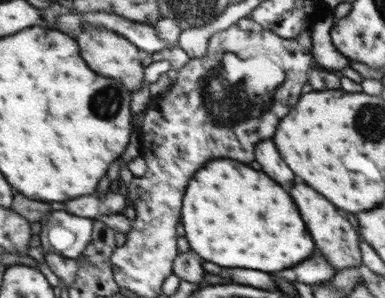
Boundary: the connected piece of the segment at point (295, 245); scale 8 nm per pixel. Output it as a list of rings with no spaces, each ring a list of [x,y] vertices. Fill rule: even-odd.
[[[212,160],[208,164],[204,164],[204,168],[200,168],[200,172],[196,172],[196,180],[192,180],[192,184],[188,184],[188,196],[184,196],[184,216],[182,216],[182,226],[184,226],[184,232],[186,232],[186,238],[188,238],[188,244],[190,248],[206,262],[212,262],[212,264],[218,264],[218,266],[224,266],[224,268],[250,268],[250,270],[260,270],[260,272],[278,272],[278,270],[284,270],[284,268],[290,268],[294,264],[298,264],[300,260],[308,258],[314,250],[314,244],[310,240],[310,234],[306,232],[300,216],[298,216],[298,210],[292,202],[292,198],[274,182],[270,180],[266,174],[258,172],[258,170],[252,170],[236,160]]]

